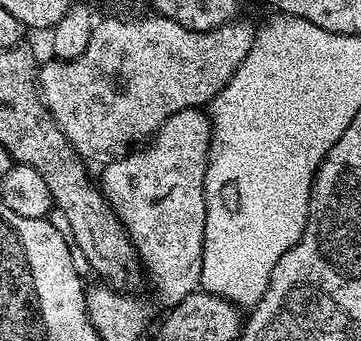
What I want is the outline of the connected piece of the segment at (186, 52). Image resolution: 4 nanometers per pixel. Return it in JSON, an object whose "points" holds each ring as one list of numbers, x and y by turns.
{"points":[[150,17,135,18,132,22,122,22,119,18,96,21,93,36,89,36,89,44,85,44,81,56,72,62,50,60,38,67,37,78,48,112,80,158,88,163,107,166,128,153,134,138,154,135,173,112,206,107,235,75,255,41,253,26,240,20,212,30,190,30,168,18]]}

